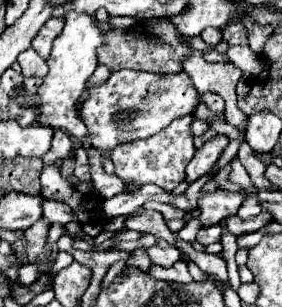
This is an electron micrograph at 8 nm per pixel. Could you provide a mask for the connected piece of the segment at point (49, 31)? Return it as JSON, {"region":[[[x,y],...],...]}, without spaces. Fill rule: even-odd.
{"region":[[[50,18],[50,20],[40,28],[40,32],[34,36],[32,48],[36,48],[36,52],[40,52],[42,58],[48,58],[48,56],[50,56],[50,50],[52,50],[52,42],[54,42],[54,38],[60,34],[62,28],[64,28],[64,20],[62,20],[62,18]]]}

